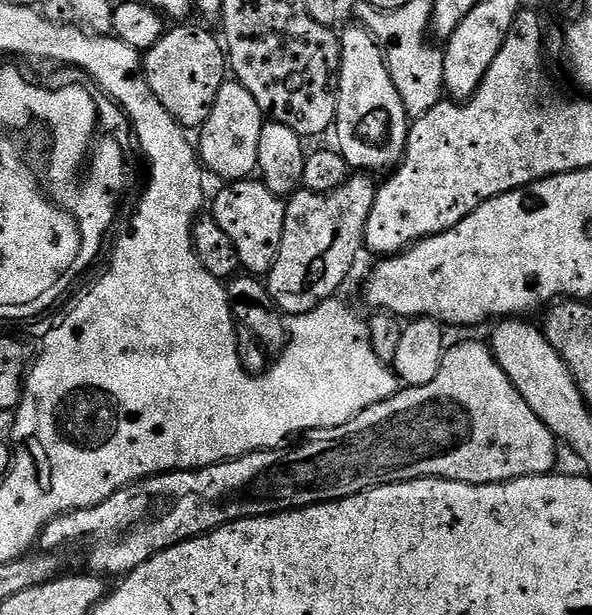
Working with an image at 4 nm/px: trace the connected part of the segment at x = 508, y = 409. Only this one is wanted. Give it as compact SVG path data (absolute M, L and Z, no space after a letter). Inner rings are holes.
M463 340L460 344L455 344L446 349L441 362L441 370L437 370L437 378L429 382L429 386L420 388L404 387L402 390L390 396L385 402L377 402L361 414L357 414L349 422L345 422L336 428L313 428L302 433L301 438L286 446L264 450L262 452L249 452L238 456L235 460L221 460L212 462L208 468L196 468L194 470L180 470L177 472L161 472L157 476L149 476L146 480L136 480L134 484L129 484L119 492L115 492L108 500L101 502L92 508L82 508L76 512L66 512L64 516L59 516L51 520L45 527L43 533L39 535L38 547L44 552L62 553L63 548L88 548L87 564L92 573L102 574L104 577L122 577L124 574L133 571L137 566L149 562L157 554L169 550L186 540L192 540L198 536L204 536L207 532L212 532L215 528L220 528L226 524L232 524L245 518L257 518L258 516L271 516L274 512L289 512L293 508L307 508L311 504L324 504L326 500L340 500L346 496L352 496L354 492L361 492L364 488L369 488L377 484L393 484L401 480L422 480L424 478L434 478L436 480L456 480L466 484L504 484L507 480L516 480L526 476L546 476L554 473L555 468L555 447L557 441L555 435L529 410L529 402L521 398L517 386L501 370L497 358L491 353L490 347L479 340ZM147 512L159 512L152 520L147 520Z

